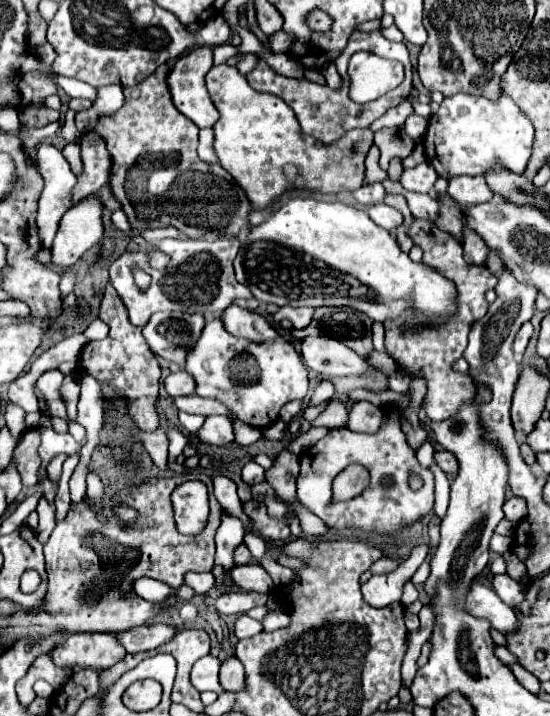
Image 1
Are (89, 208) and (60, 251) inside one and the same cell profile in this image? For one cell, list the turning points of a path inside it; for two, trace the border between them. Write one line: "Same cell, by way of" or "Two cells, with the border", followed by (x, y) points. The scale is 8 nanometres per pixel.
Same cell, by way of (78, 231)

